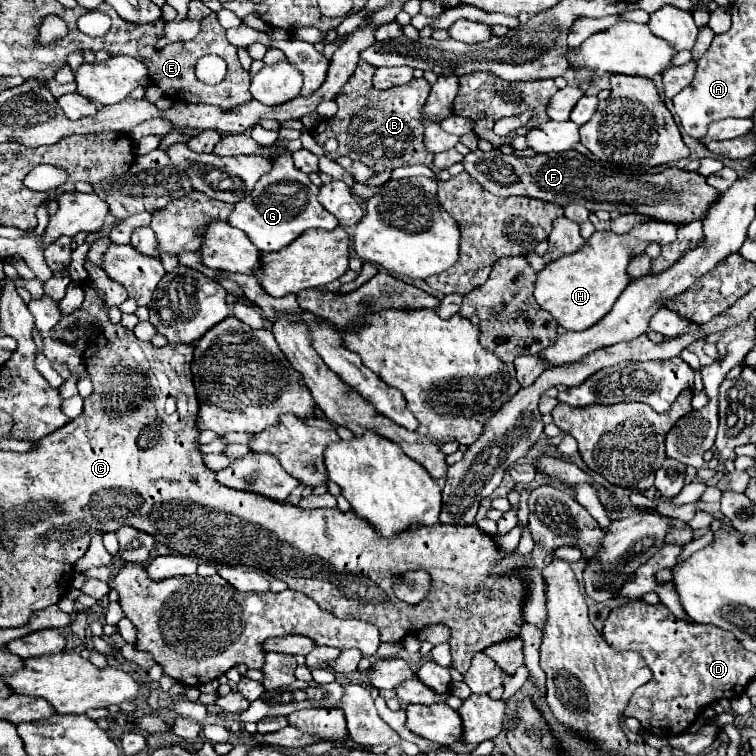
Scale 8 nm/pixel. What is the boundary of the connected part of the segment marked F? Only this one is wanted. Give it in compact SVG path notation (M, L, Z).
M566 151L558 155L536 155L536 157L492 157L484 153L484 171L468 171L486 191L498 197L522 195L534 197L558 205L578 203L590 211L620 211L620 213L642 213L666 223L690 223L704 219L710 207L718 201L720 193L706 183L700 173L682 171L668 167L654 175L624 175L604 169L602 165L586 159L578 151Z

